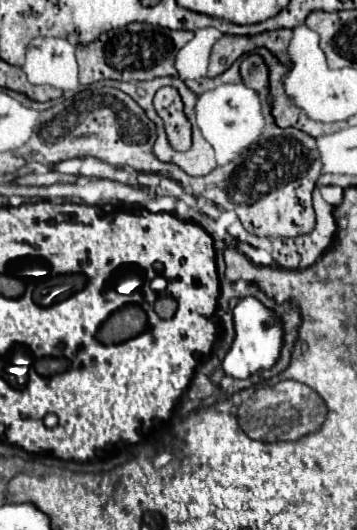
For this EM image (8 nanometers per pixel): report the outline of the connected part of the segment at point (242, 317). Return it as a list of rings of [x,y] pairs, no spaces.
[[[243,297],[233,309],[233,319],[237,335],[231,351],[221,363],[221,369],[235,379],[247,379],[261,369],[271,369],[279,361],[283,349],[283,321],[257,297]]]

